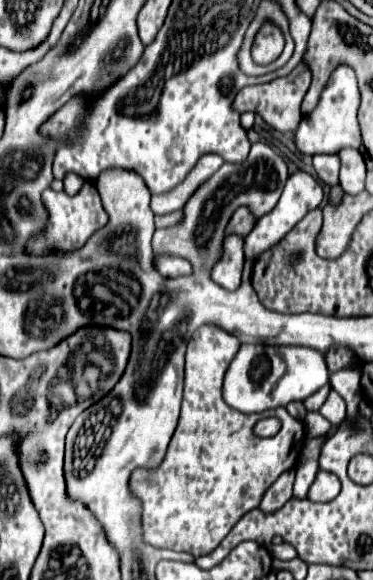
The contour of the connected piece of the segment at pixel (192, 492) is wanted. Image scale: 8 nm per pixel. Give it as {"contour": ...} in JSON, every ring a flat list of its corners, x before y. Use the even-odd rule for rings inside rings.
{"contour":[[215,324,199,326,187,344,179,424,167,458,163,466,151,472,135,470,129,482,131,491,142,503,143,539,147,544,201,556,219,546,227,532,249,510,259,506,265,512,273,512,293,496,295,474,287,470,291,470,301,456,307,436,305,426,285,408,263,414,243,414,223,402,223,374,239,352,239,346,237,336],[267,416,281,418,283,426,273,438,259,438,253,434,253,426],[179,474,191,474,191,478,183,482]]}

